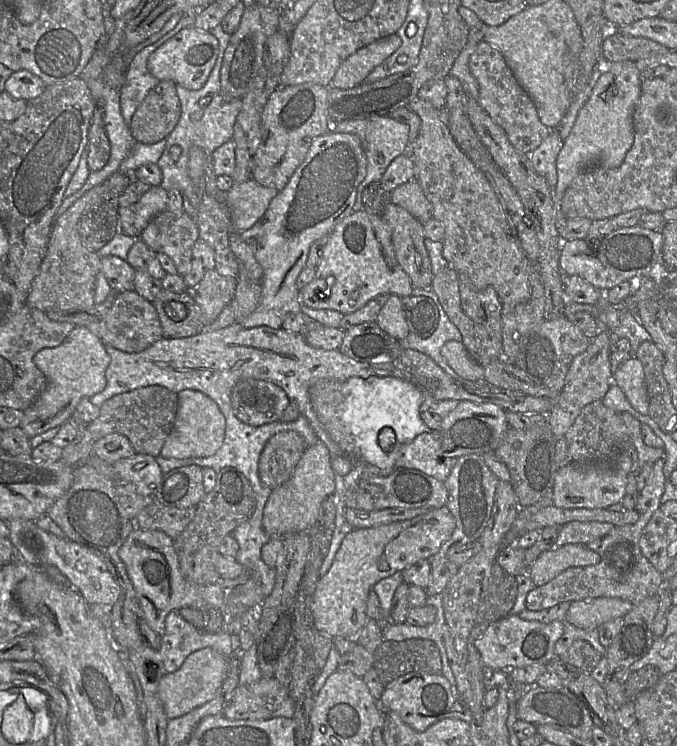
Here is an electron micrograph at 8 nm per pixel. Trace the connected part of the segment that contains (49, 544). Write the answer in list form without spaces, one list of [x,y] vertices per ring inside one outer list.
[[[13,519],[7,522],[10,539],[18,558],[30,564],[55,566],[90,605],[112,607],[116,603],[121,588],[103,558],[96,552],[66,537],[59,537],[43,530],[36,521]]]

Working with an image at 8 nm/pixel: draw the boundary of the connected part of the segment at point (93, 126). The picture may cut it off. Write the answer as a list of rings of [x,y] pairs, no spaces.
[[[96,107],[88,132],[89,153],[87,163],[90,171],[101,170],[110,157],[110,141],[104,128],[104,111]]]

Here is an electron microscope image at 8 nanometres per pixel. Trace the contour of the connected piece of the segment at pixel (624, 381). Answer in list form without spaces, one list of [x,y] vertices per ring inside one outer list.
[[[631,356],[619,365],[612,375],[612,384],[617,385],[625,394],[631,406],[643,415],[649,412],[649,397],[646,389],[642,363]]]

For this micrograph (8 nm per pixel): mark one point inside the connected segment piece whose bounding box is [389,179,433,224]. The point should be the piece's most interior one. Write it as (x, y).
(409, 196)

